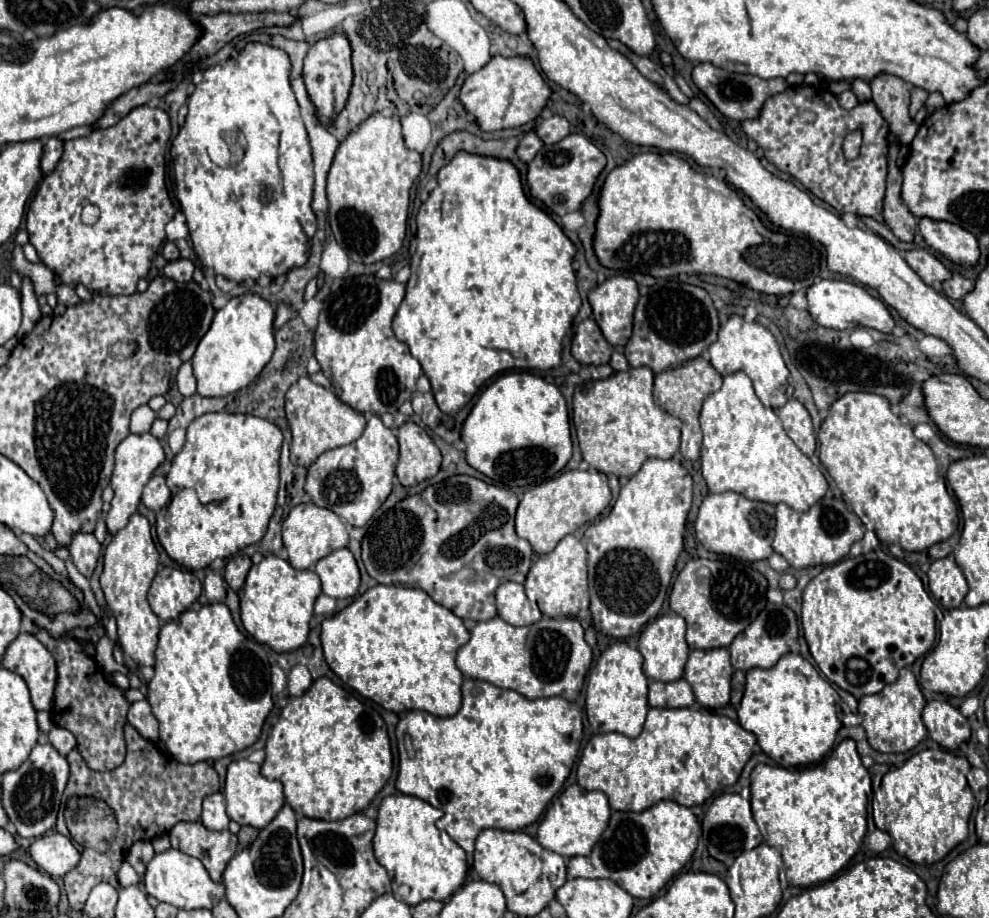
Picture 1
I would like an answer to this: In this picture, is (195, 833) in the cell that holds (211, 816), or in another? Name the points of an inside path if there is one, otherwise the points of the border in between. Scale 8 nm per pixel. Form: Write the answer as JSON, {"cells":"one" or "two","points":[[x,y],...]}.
{"cells":"two","points":[[201,821],[201,823],[206,828],[208,828],[209,831],[224,831],[229,829]]}

